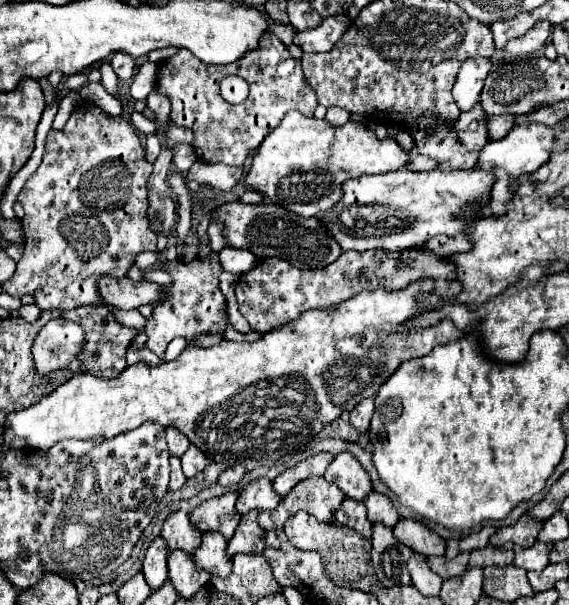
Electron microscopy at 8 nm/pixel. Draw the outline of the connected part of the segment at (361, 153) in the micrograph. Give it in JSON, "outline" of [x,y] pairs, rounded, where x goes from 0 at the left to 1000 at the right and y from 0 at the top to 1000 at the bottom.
{"outline":[[[510,183],[453,243],[439,286],[432,289],[432,302],[439,312],[467,319],[475,336],[503,339],[503,345],[531,359],[552,359],[562,349],[576,349],[601,329],[601,302],[608,296],[647,289],[647,286],[699,283],[699,279],[710,279],[717,269],[721,269],[721,253],[714,246],[707,246],[689,226],[675,226],[675,230],[661,226],[661,220],[643,207],[612,200],[608,207],[587,210],[573,203],[573,197],[534,193],[524,183]]]}

